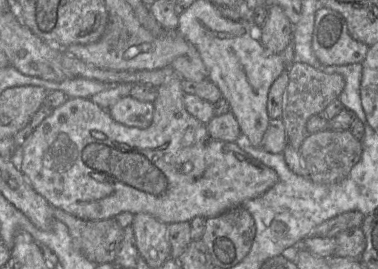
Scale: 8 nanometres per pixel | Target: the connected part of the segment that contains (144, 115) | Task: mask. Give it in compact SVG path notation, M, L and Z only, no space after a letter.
M130 96L120 98L108 109L116 122L139 129L146 129L151 125L153 111L153 103L138 101Z

